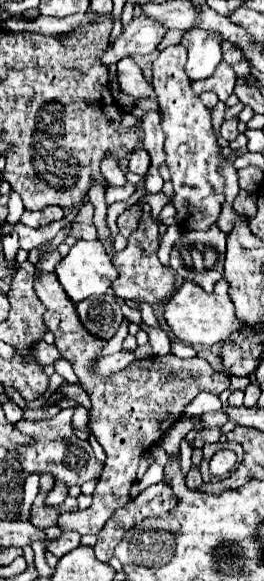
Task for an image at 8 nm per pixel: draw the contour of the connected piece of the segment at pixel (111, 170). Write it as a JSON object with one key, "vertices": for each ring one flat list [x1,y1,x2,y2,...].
{"vertices":[[114,157,102,159,102,175,108,181,108,185,126,185,128,183,126,175,122,173,122,169,118,167,118,163,116,163]]}

